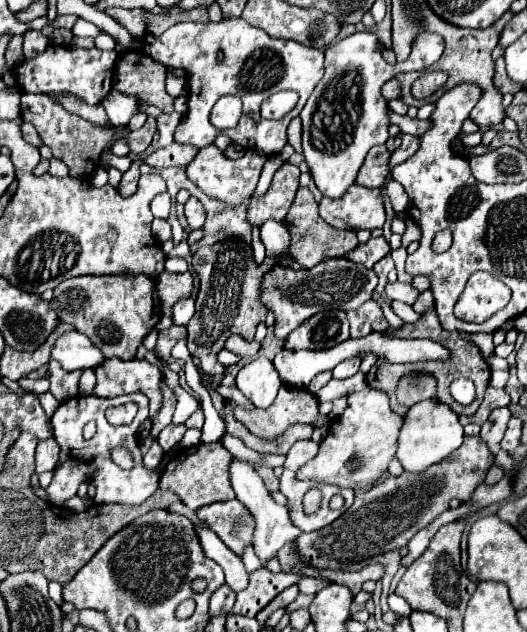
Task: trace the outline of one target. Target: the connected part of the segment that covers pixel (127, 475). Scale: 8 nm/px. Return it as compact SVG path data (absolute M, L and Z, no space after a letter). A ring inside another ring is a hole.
M133 393L133 395L123 395L123 397L113 397L113 399L97 399L95 395L77 395L65 403L59 405L59 409L53 413L51 417L51 425L53 425L53 435L61 447L61 455L57 461L57 467L53 469L53 479L47 487L49 497L55 503L65 503L67 499L77 495L77 489L81 483L95 483L96 494L93 499L96 505L101 505L107 496L107 489L110 489L110 497L107 502L124 505L141 505L149 495L153 495L159 489L159 483L162 468L158 467L157 471L149 471L143 467L141 463L141 451L139 451L139 427L141 423L147 419L147 407L149 401L145 399L145 395L141 393ZM123 403L137 403L139 405L139 413L133 419L133 423L129 427L113 427L107 423L105 419L105 409L111 405L123 405ZM87 421L95 421L97 423L97 433L95 437L91 437L89 441L85 441L81 437L81 429ZM123 445L131 451L133 459L135 459L135 467L133 471L123 471L121 467L117 467L111 461L111 449Z

